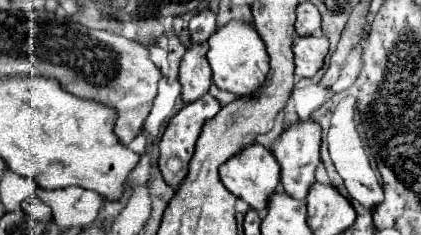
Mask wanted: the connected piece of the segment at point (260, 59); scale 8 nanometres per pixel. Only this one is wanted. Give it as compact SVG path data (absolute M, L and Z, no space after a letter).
M228 22L226 26L218 28L216 34L208 40L210 50L208 50L208 62L212 68L212 82L226 92L232 92L236 96L250 96L254 94L268 76L268 52L254 30L252 24L244 22Z

